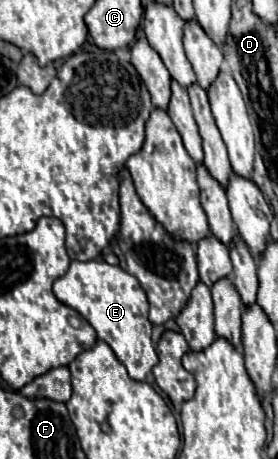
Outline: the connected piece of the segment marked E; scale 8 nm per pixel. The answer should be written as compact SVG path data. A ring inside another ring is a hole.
M74 260L70 270L54 282L54 296L62 304L80 312L94 326L98 338L114 350L134 380L146 380L158 362L158 354L150 338L152 324L148 320L148 300L134 276L120 266L110 266L104 260Z

